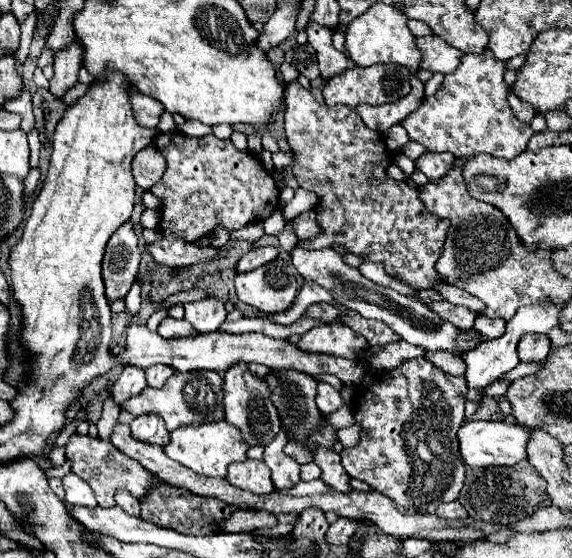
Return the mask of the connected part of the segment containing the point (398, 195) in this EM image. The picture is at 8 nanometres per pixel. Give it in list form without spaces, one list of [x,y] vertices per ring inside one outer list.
[[[298,81],[286,85],[286,103],[288,103],[288,113],[284,115],[288,127],[286,139],[296,153],[292,171],[300,187],[314,191],[320,199],[320,203],[316,205],[316,213],[322,231],[318,237],[302,241],[302,245],[306,249],[320,249],[340,243],[356,255],[366,255],[368,261],[382,263],[392,277],[398,277],[400,281],[408,283],[414,289],[434,289],[434,285],[442,281],[434,271],[434,265],[440,257],[444,235],[450,223],[426,211],[426,207],[418,199],[418,189],[408,187],[406,181],[394,181],[388,177],[386,169],[390,165],[390,157],[382,135],[368,129],[362,123],[356,109],[350,109],[346,105],[334,105],[334,107],[318,105],[312,93],[306,91]]]

